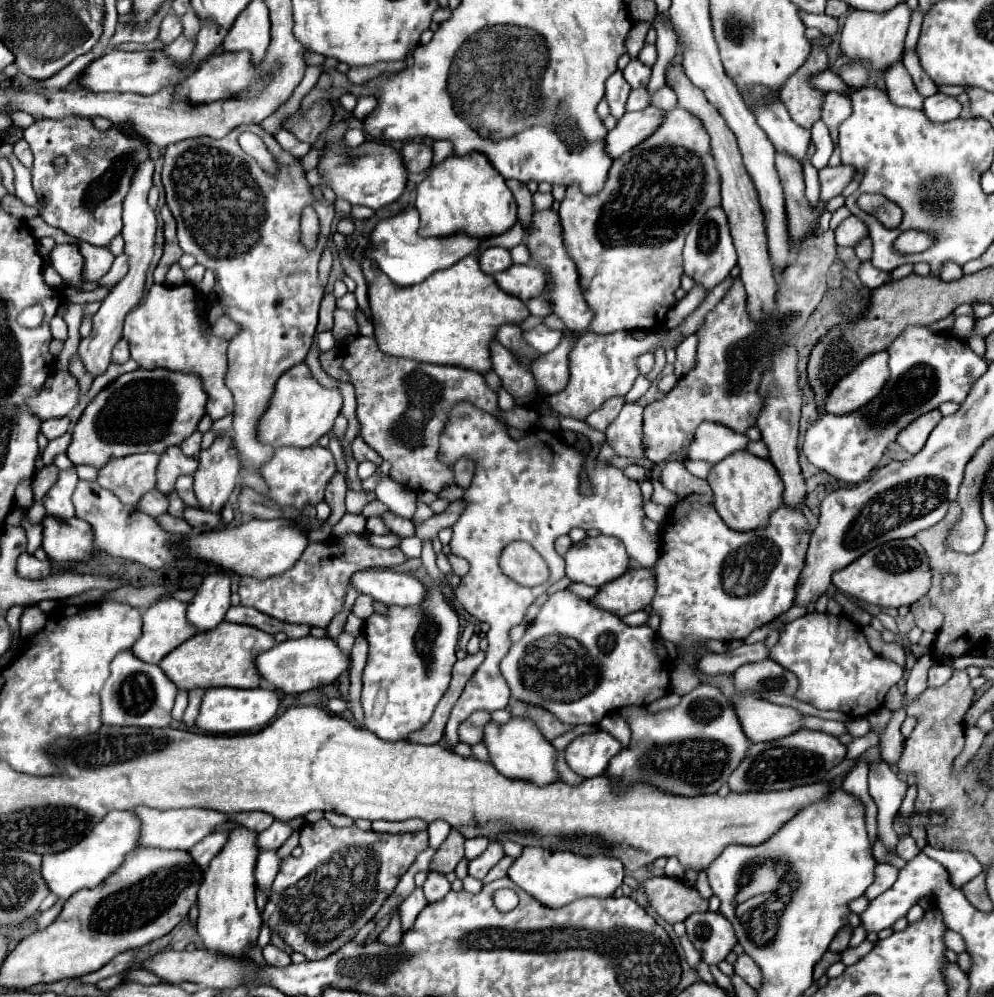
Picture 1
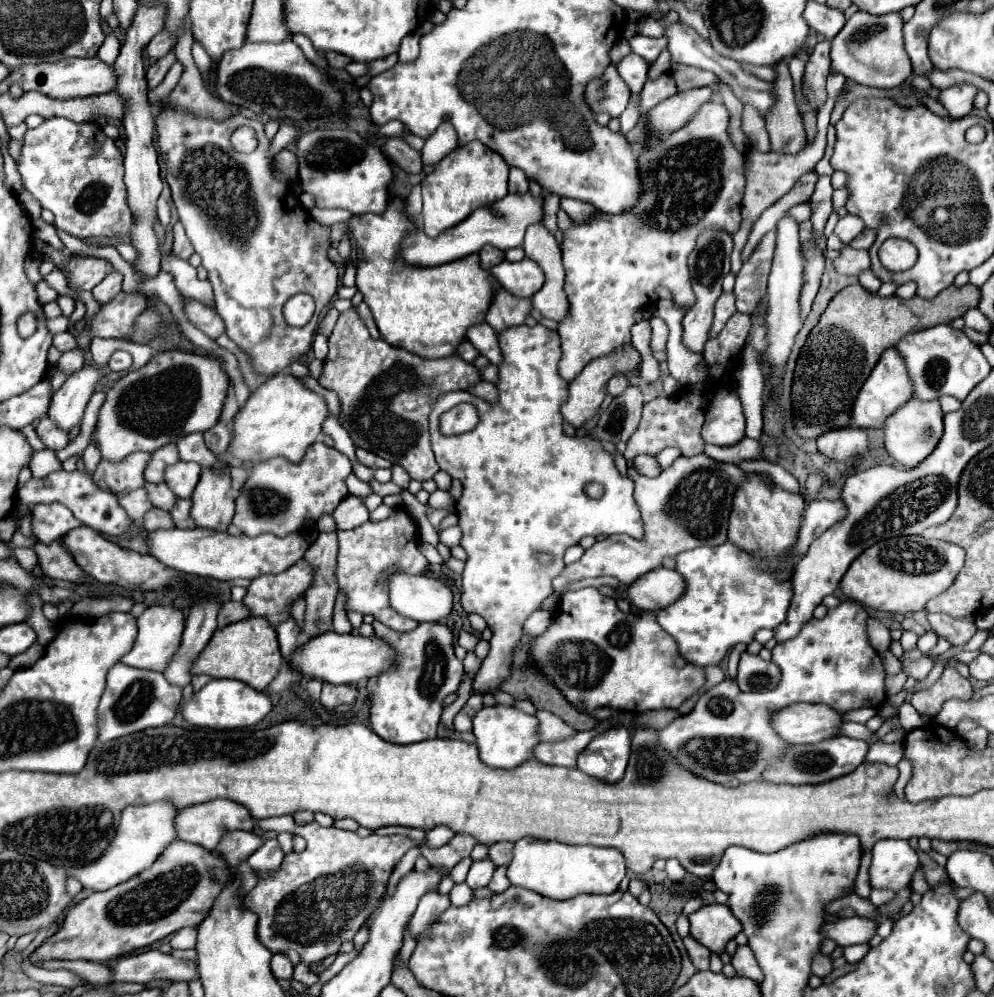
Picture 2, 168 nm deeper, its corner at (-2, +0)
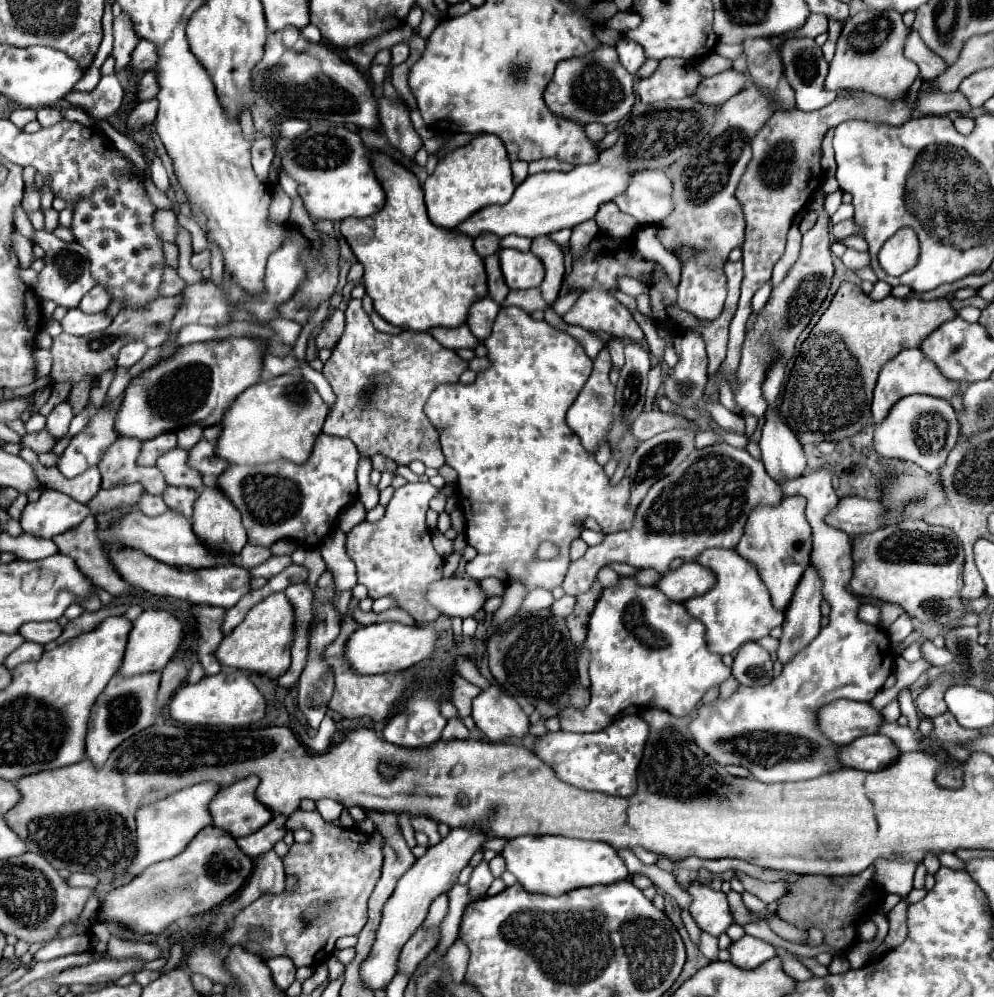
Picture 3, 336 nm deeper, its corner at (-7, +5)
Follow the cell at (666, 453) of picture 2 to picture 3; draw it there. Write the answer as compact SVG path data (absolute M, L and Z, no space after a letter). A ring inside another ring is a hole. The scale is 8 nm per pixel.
M712 431L699 432L695 437L695 445L697 449L704 448L709 445L715 444L720 439L718 433Z

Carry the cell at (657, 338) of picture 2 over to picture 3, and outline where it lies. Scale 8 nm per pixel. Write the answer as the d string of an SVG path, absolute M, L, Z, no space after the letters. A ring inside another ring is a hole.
M622 277L618 281L618 288L625 294L637 297L639 294L649 294L649 286L630 277Z

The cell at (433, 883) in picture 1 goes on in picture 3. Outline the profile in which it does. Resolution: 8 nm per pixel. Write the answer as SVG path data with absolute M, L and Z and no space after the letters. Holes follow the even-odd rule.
M419 928L409 938L409 942L401 948L401 954L399 954L399 960L397 960L397 972L411 976L415 972L415 968L419 966L419 962L423 958L427 958L427 954L431 952L433 946L435 946L435 936L425 932L423 928Z

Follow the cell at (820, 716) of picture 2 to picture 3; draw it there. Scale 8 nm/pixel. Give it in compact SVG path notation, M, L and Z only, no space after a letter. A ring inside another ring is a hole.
M835 700L835 704L825 706L819 714L821 730L839 746L847 746L861 736L879 732L883 722L881 710L873 708L871 702Z

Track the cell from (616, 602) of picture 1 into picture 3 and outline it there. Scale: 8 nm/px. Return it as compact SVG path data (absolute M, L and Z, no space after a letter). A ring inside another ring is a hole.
M683 562L683 566L679 566L677 570L667 572L657 586L671 600L685 602L693 596L705 594L707 590L713 588L713 584L715 574L709 568L701 566L699 562Z

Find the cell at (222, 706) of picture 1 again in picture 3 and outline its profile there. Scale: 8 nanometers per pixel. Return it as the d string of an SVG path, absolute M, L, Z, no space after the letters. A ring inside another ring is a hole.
M241 670L205 676L197 684L181 684L169 704L169 714L179 724L191 726L247 726L265 716L265 698Z

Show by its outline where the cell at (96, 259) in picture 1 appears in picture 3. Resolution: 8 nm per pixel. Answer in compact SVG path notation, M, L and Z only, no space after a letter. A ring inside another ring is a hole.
M39 230L33 234L33 242L39 244L43 250L45 250L45 266L43 270L39 272L39 282L37 286L33 288L35 296L39 300L51 300L55 302L57 306L63 306L67 310L71 308L77 308L79 300L95 286L93 284L93 276L89 272L89 262L87 262L87 256L85 256L85 250L75 244L75 242L65 242L61 238L57 238L55 234L49 234L45 230Z

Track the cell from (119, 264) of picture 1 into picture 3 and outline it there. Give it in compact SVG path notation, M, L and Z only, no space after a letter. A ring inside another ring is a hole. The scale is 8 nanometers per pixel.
M93 288L91 292L87 292L85 296L83 296L83 300L79 302L79 310L85 310L85 312L89 312L89 314L97 314L97 312L103 312L107 306L109 306L109 302L111 302L111 296L109 296L109 292L105 292L103 288Z

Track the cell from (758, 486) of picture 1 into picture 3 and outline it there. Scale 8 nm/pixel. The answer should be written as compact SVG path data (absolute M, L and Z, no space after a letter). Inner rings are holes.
M789 496L783 498L777 506L761 506L749 514L749 522L745 526L745 534L737 544L737 552L751 560L757 568L759 578L767 586L771 594L771 602L781 612L787 610L793 592L809 566L811 554L811 526L805 518L805 504L803 496Z

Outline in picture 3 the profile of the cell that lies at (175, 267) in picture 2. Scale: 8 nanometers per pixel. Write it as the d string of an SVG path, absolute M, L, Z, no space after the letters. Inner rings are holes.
M145 148L145 156L151 160L149 170L151 170L151 180L153 180L153 184L155 184L157 188L161 188L161 190L167 190L167 188L169 188L169 178L167 178L167 172L165 172L165 168L163 168L159 156L157 156L153 150L149 150L149 148Z

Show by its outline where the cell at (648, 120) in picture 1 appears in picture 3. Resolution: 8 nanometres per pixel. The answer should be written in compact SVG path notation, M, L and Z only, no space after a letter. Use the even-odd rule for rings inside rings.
M725 70L717 76L711 76L711 78L705 78L695 96L697 100L701 100L703 104L713 104L713 106L719 106L723 102L727 102L731 96L739 94L749 82L749 76L743 74L743 72L737 72L737 70Z

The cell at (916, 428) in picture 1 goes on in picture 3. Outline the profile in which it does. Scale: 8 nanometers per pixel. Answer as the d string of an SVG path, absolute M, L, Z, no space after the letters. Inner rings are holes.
M905 396L893 404L887 418L875 426L873 446L883 458L909 460L927 472L937 472L959 440L961 424L947 400L931 396Z

